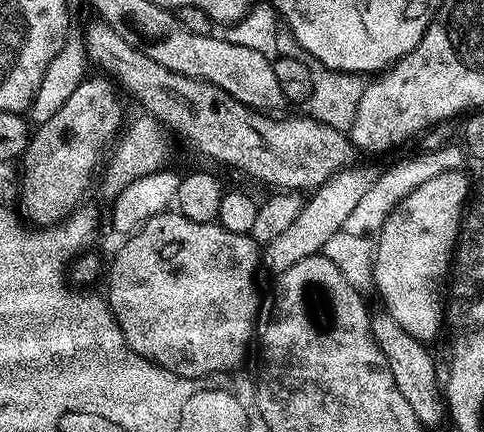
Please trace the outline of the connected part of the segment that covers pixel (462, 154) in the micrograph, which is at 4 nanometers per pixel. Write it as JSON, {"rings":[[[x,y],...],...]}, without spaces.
{"rings":[[[445,145],[435,148],[433,151],[426,151],[416,157],[412,157],[406,161],[402,161],[392,166],[386,173],[381,173],[375,178],[374,185],[364,193],[360,203],[354,211],[352,211],[347,221],[347,231],[352,235],[367,235],[379,232],[384,222],[387,221],[388,215],[392,210],[407,198],[408,195],[414,193],[420,185],[428,183],[430,179],[436,178],[437,175],[447,173],[448,171],[460,171],[466,162],[466,152],[463,146]]]}

